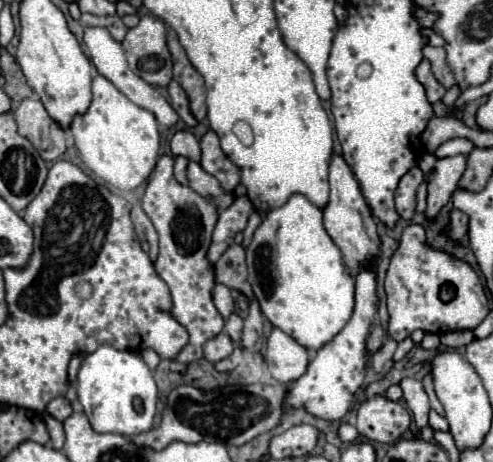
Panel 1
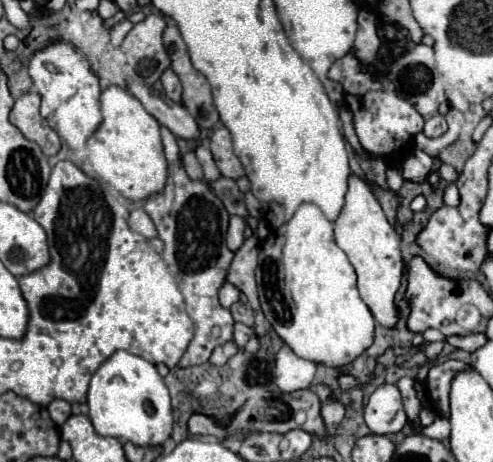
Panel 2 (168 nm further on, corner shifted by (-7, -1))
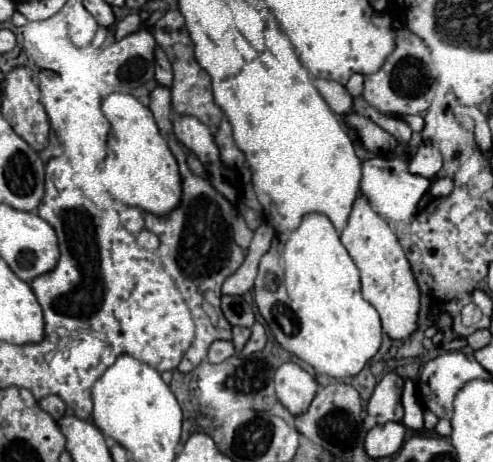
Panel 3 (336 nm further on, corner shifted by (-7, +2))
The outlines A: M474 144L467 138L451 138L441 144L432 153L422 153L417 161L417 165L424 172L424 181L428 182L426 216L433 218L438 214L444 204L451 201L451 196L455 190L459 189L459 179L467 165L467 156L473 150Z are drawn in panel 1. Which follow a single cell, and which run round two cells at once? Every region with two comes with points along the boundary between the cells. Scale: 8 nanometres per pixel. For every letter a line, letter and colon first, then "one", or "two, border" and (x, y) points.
A: two, border (431, 153), (437, 158), (441, 158), (456, 155), (460, 152), (465, 157)

